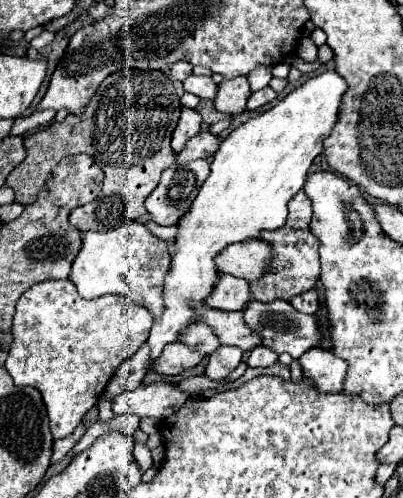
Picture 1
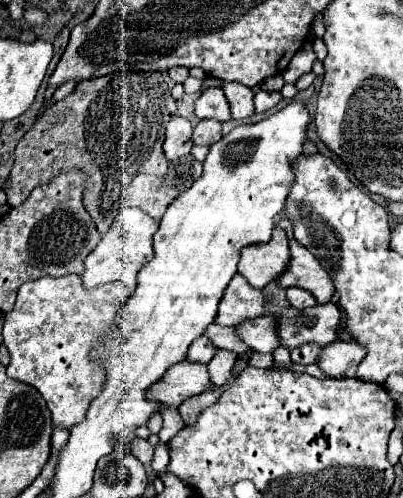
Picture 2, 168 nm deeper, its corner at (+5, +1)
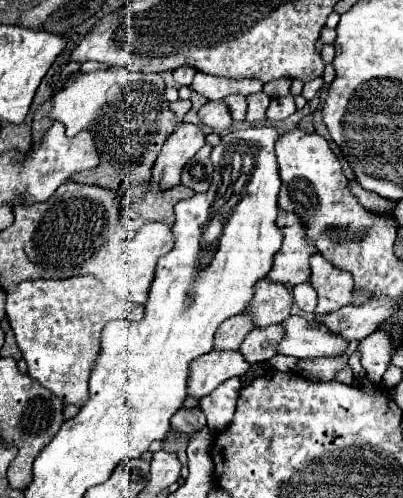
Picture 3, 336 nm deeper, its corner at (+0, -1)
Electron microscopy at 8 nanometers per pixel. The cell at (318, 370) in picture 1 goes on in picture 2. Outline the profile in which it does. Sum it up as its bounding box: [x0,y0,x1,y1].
[319,341,367,377]

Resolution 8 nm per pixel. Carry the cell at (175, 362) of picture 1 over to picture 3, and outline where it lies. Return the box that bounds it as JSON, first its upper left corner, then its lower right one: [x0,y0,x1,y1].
[214,315,252,351]

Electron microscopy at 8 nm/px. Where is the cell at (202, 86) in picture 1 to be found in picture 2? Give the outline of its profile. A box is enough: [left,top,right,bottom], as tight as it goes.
[195,89,231,121]

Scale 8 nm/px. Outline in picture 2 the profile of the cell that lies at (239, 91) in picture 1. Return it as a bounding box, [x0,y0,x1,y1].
[223,83,255,119]

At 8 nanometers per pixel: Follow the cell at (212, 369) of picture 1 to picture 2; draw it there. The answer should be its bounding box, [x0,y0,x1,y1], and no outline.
[209,349,237,391]

